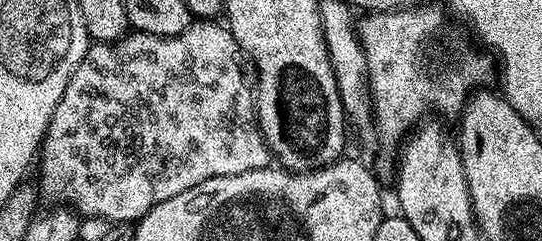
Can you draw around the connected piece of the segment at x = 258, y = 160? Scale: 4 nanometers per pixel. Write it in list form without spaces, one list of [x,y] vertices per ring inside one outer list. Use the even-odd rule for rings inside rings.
[[[197,19],[174,37],[160,37],[150,33],[129,31],[121,40],[90,44],[85,58],[79,63],[79,67],[67,83],[67,91],[63,91],[63,99],[59,99],[55,107],[55,115],[45,132],[45,140],[41,143],[39,150],[40,196],[50,197],[53,203],[60,202],[62,206],[72,207],[82,218],[102,217],[110,223],[136,223],[143,215],[147,215],[147,211],[151,211],[151,207],[167,199],[175,199],[175,195],[183,195],[183,191],[207,179],[223,175],[239,175],[243,171],[252,169],[270,168],[271,154],[265,146],[261,129],[257,126],[254,82],[250,78],[248,81],[244,71],[241,70],[240,61],[243,61],[243,54],[239,43],[233,38],[232,31],[224,24],[216,25],[217,23],[213,19]]]

